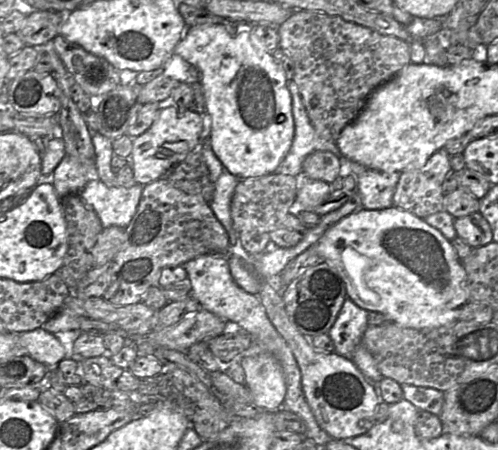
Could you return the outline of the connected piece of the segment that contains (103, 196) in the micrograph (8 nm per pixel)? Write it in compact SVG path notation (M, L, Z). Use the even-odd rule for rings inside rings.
M96 179L90 180L79 194L95 211L103 228L125 228L137 210L143 186L136 183L130 188L124 188L119 185L107 185Z

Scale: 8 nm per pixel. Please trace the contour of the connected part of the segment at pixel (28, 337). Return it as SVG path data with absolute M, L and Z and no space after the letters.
M42 327L22 332L18 334L18 337L19 345L25 353L47 367L55 367L65 359L64 346L55 334L46 331Z

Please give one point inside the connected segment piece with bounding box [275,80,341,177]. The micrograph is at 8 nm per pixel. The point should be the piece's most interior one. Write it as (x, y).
(306, 140)

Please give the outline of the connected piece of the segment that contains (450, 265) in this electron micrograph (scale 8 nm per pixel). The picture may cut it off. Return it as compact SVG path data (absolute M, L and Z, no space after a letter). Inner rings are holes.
M395 206L378 210L360 208L329 227L320 237L320 239L313 245L316 245L317 253L322 258L322 261L326 262L330 267L336 269L342 278L343 282L345 283L348 298L350 298L360 308L367 311L382 313L393 323L399 324L403 327L414 329L438 328L451 324L459 320L461 310L468 302L466 272L462 261L458 257L451 242L446 239L438 229L427 224L424 219L406 210L397 208Z

